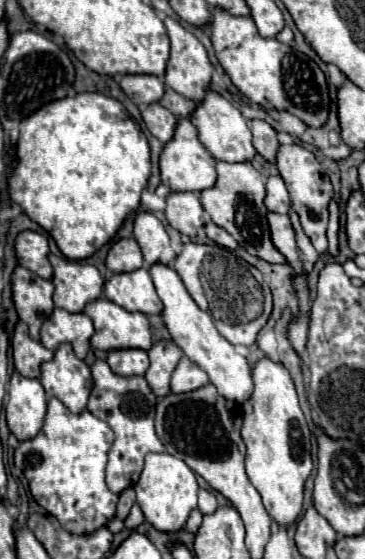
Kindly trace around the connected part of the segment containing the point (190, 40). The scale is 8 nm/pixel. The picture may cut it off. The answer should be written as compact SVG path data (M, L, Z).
M167 19L165 21L169 39L171 39L171 57L167 61L167 71L165 71L165 85L175 89L179 95L193 99L195 103L205 99L205 93L211 85L211 75L213 75L213 65L209 61L207 49L201 45L201 41L189 33L179 21L175 19Z

